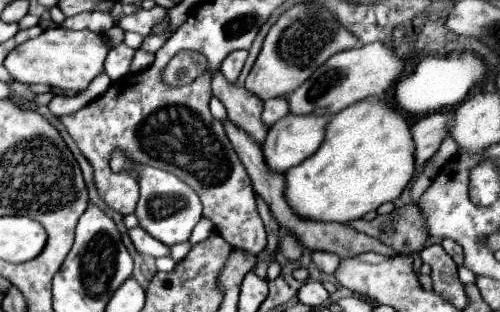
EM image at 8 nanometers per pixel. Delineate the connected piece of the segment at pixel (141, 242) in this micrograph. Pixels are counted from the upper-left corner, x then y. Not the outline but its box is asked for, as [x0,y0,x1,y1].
[128,227,170,257]

